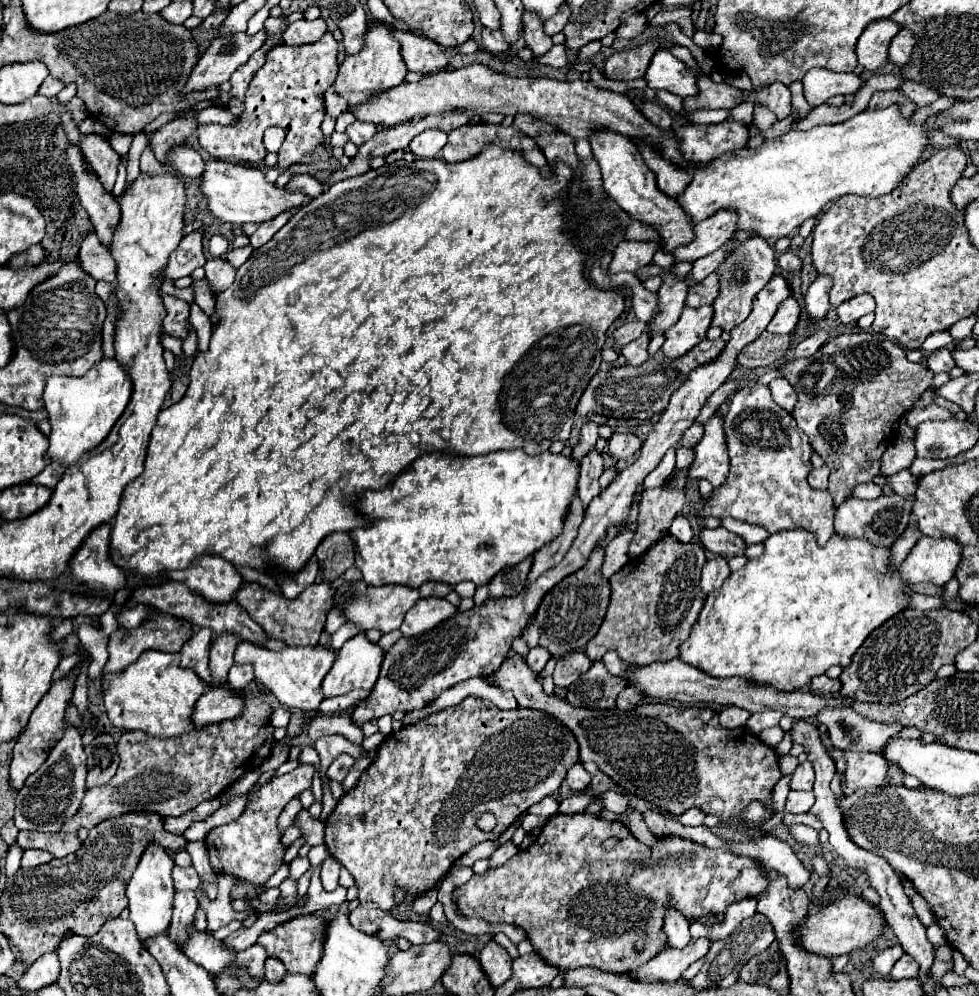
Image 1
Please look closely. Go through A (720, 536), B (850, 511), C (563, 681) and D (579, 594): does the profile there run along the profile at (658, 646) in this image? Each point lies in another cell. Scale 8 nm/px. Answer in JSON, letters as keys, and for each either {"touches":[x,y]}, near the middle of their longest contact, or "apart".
{"A":{"touches":[704,547]},"B":"apart","C":{"touches":[588,655]},"D":{"touches":[603,616]}}

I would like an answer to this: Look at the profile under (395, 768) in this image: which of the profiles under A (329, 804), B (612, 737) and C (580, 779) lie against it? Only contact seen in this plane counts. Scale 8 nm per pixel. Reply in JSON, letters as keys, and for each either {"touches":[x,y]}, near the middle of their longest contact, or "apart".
{"A":{"touches":[331,812]},"B":{"touches":[557,721]},"C":{"touches":[569,768]}}

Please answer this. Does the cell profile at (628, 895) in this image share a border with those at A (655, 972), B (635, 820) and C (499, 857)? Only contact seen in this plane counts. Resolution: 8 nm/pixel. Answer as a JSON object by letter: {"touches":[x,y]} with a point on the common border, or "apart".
{"A":{"touches":[648,961]},"B":{"touches":[637,837]},"C":{"touches":[506,861]}}

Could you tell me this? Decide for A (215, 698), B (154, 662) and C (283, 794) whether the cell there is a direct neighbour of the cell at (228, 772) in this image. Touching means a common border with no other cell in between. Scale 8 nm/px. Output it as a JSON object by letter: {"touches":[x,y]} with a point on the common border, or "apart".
{"A":{"touches":[226,719]},"B":{"touches":[158,737]},"C":"apart"}

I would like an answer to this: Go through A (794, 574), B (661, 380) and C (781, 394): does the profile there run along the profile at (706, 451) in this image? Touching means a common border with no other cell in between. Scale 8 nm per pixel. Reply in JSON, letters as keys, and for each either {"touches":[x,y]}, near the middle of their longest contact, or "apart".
{"A":"apart","B":"apart","C":"apart"}

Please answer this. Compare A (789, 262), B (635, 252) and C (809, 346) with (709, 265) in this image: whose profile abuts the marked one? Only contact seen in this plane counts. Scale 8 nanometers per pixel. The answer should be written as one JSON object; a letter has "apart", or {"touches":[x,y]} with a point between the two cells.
{"A":"apart","B":"apart","C":"apart"}

